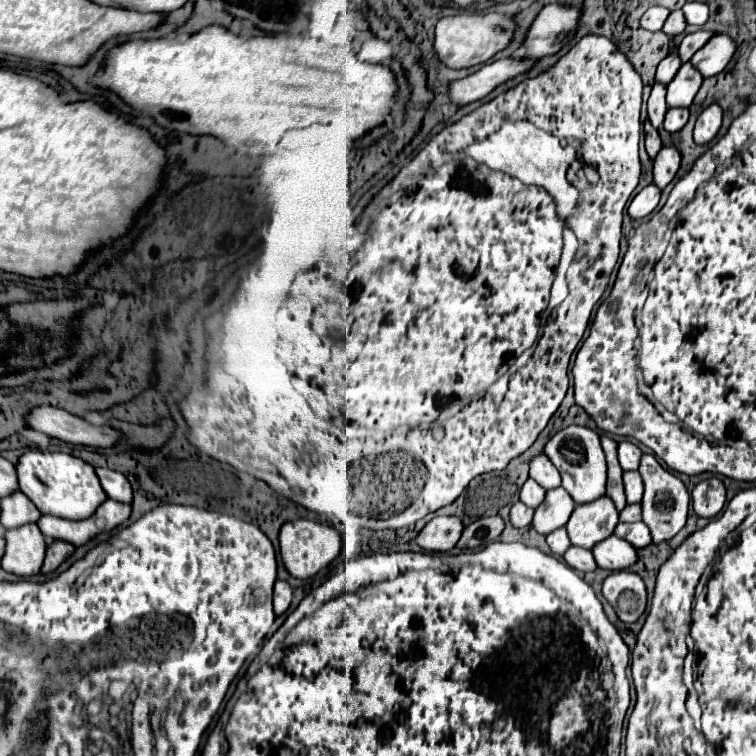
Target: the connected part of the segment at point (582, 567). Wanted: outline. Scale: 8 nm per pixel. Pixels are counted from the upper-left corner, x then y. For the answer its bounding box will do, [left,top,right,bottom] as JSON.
[564,546,596,572]

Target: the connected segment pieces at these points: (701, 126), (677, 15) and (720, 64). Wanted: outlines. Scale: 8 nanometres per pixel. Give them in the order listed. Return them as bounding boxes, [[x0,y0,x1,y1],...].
[[694,104,722,144],[662,10,688,36],[690,34,736,78]]

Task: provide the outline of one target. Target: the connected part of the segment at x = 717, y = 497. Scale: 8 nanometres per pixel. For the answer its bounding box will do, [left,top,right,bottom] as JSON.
[692,478,726,518]

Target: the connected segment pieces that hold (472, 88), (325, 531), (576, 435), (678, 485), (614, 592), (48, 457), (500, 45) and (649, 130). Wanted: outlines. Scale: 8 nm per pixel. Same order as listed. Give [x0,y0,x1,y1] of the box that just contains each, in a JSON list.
[[450,56,534,104],[280,520,342,578],[544,426,606,504],[640,454,690,544],[602,570,648,622],[16,450,108,520],[436,12,518,68],[644,120,662,160]]

